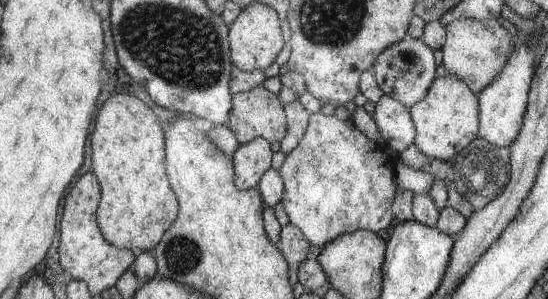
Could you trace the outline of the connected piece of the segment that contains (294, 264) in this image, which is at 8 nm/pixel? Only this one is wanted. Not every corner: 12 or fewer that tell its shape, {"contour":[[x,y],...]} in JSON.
{"contour":[[281,226],[275,245],[291,266],[291,282],[311,244],[296,226]]}

